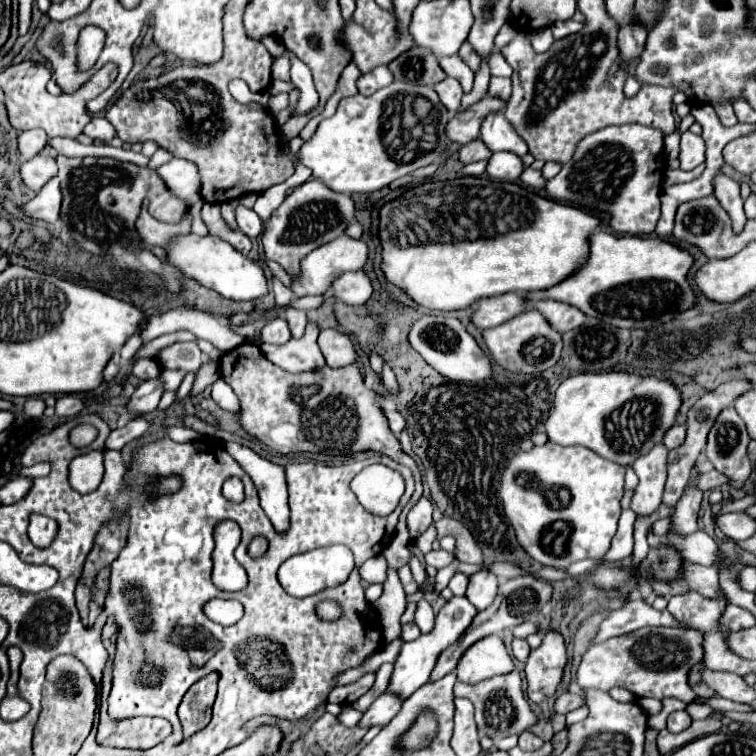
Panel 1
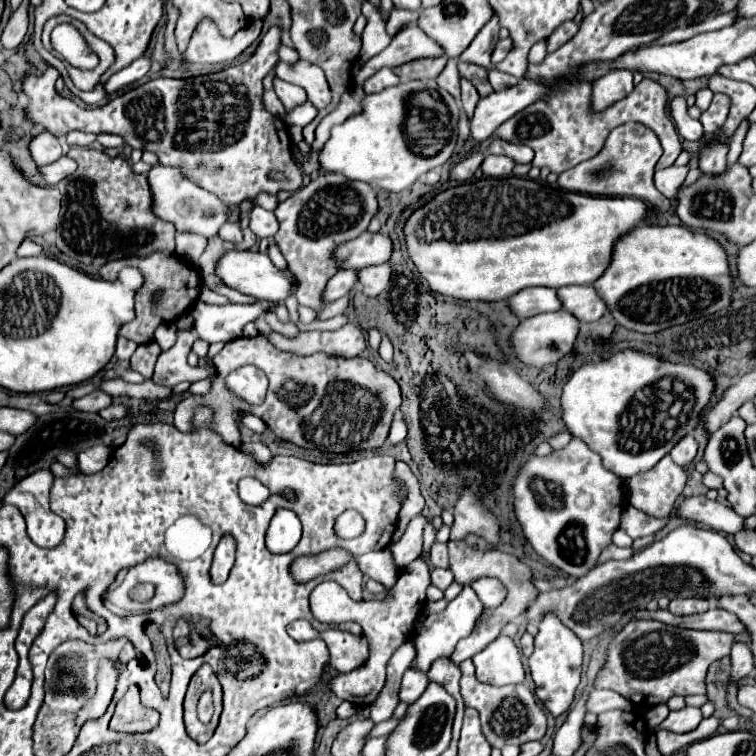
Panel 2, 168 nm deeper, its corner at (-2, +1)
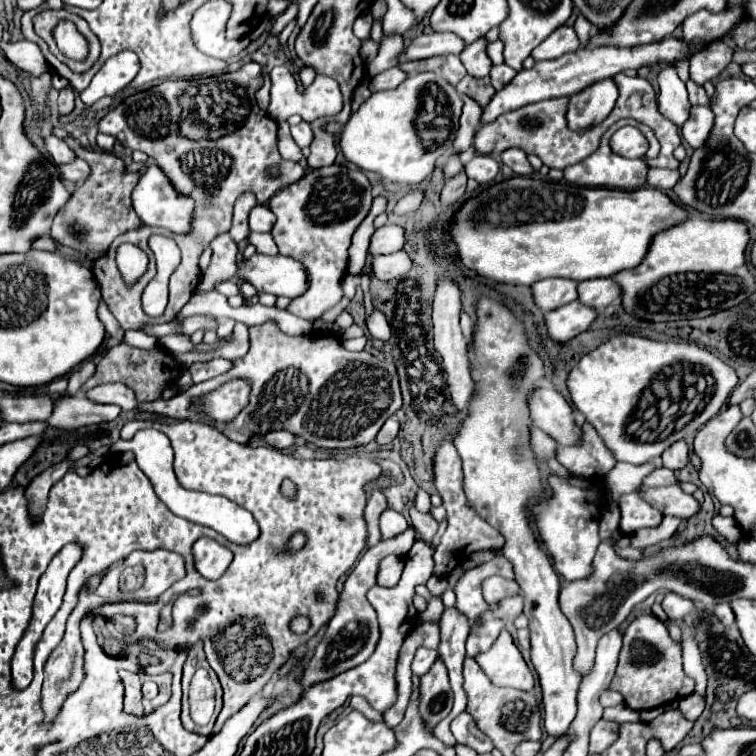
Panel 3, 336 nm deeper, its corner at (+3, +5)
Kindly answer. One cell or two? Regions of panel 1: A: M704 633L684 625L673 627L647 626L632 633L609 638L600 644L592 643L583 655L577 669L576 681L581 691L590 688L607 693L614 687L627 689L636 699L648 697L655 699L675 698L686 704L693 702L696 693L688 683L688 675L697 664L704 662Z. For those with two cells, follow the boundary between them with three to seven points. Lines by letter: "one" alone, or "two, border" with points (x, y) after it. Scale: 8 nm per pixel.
A: one

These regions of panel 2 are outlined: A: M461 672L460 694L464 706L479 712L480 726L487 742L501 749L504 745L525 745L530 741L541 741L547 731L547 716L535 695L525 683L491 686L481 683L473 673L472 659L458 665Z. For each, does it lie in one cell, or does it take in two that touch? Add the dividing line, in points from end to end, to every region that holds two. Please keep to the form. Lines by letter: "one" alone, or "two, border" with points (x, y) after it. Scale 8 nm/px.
A: one

